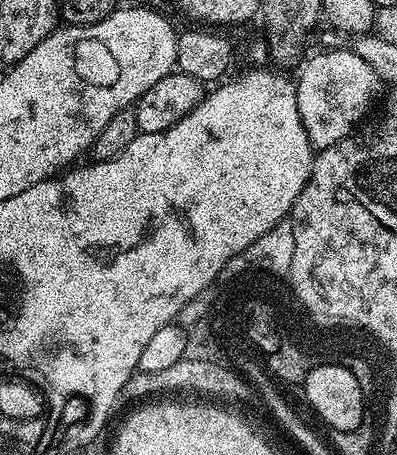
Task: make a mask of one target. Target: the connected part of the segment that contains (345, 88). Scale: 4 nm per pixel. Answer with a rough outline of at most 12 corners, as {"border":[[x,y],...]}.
{"border":[[324,49],[295,83],[315,149],[362,124],[381,82],[357,53]]}

